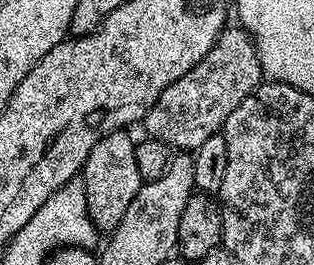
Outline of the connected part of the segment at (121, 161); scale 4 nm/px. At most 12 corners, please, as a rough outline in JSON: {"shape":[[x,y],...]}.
{"shape":[[99,138],[79,173],[87,214],[112,232],[143,183],[135,140]]}

